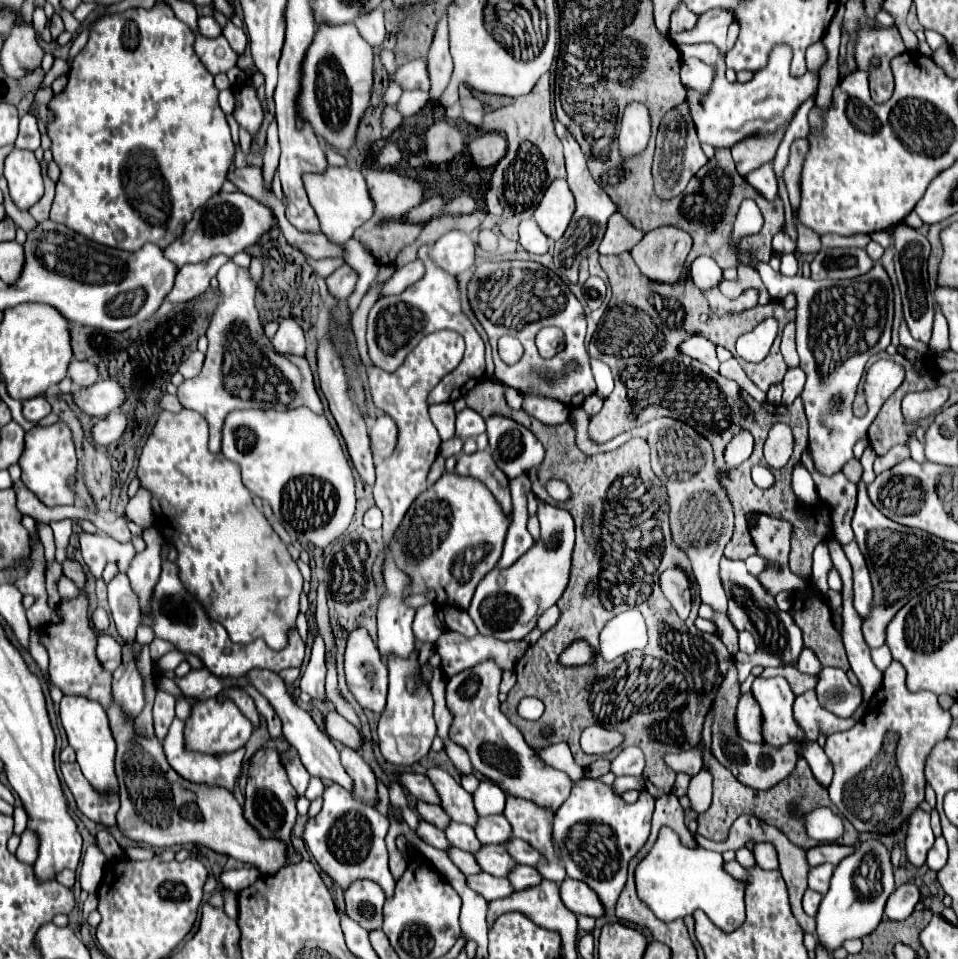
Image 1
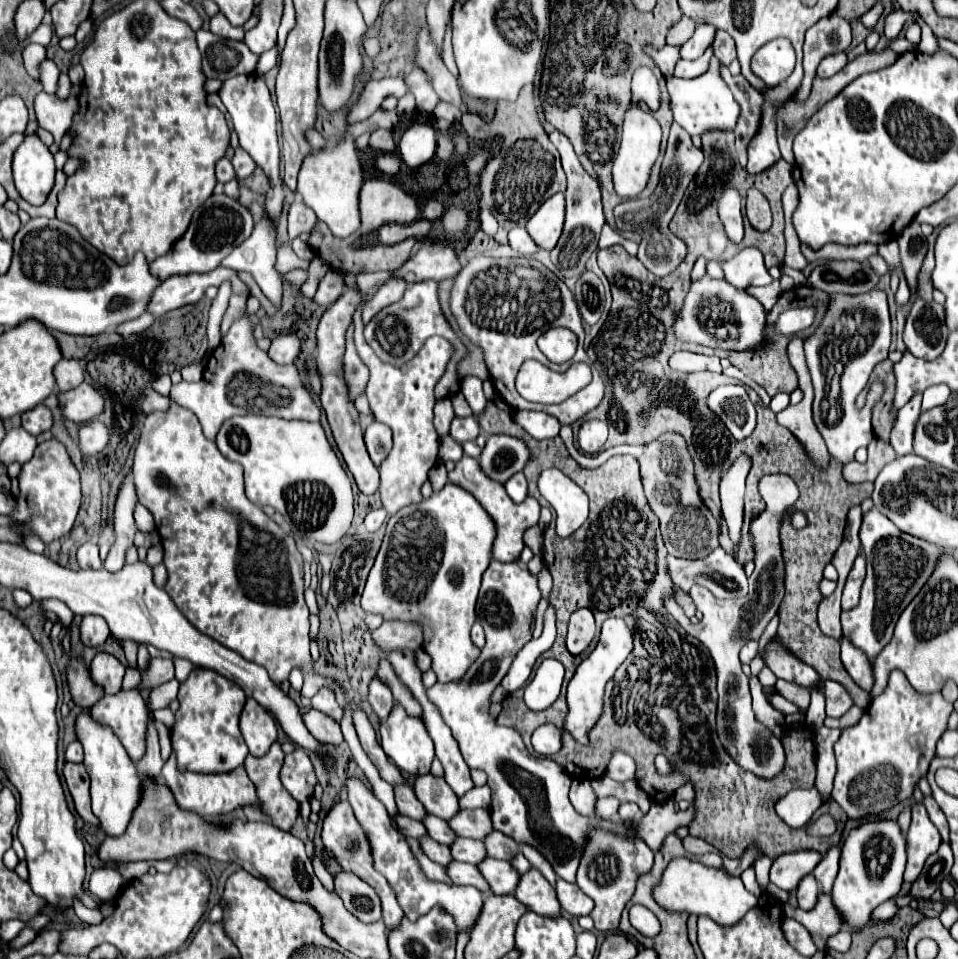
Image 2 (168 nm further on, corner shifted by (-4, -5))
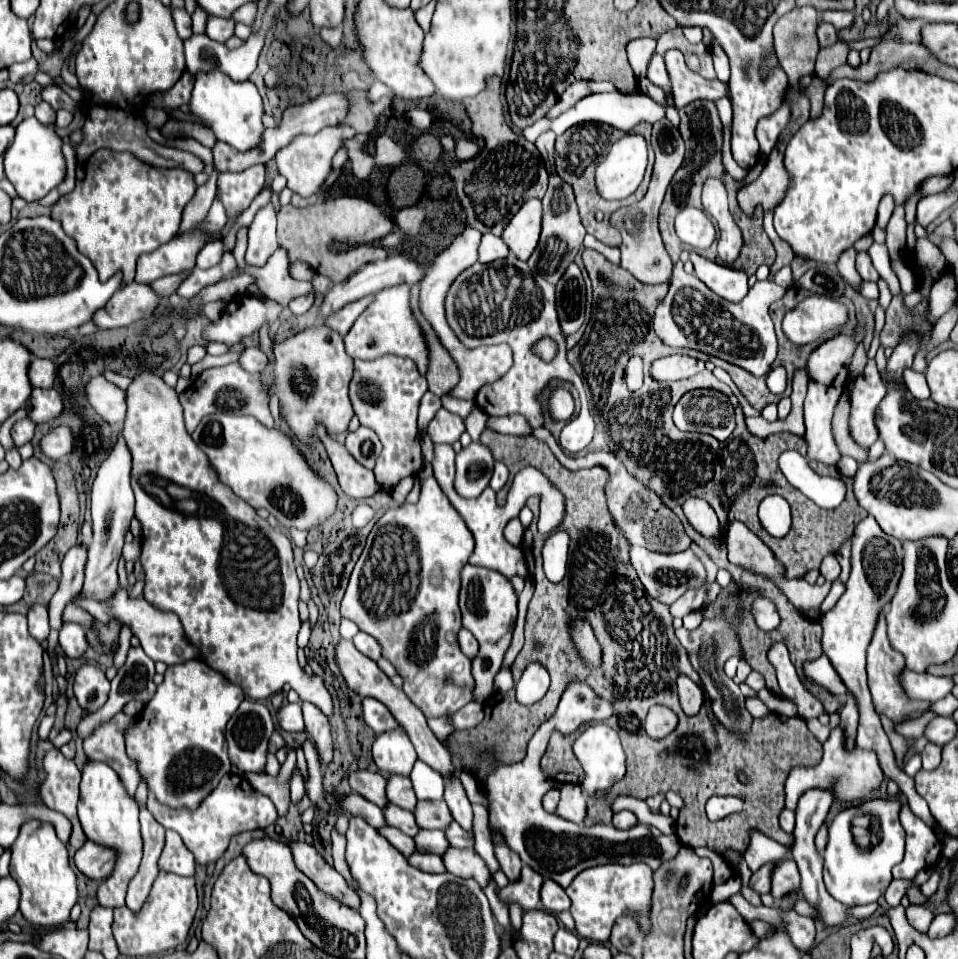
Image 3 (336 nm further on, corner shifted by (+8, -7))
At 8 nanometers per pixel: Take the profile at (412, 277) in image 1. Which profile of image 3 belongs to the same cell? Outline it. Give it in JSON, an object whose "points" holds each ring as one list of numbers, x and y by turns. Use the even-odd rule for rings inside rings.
{"points":[[363,297,363,299,359,299,359,301,347,303,343,309,339,309,339,311,333,313,333,315,329,315,329,317,325,319,325,325,331,327,333,331,337,331,339,335,345,335,345,333,351,329,351,325,355,323,355,319,361,315,361,311,363,311,369,303,371,303,371,297]]}

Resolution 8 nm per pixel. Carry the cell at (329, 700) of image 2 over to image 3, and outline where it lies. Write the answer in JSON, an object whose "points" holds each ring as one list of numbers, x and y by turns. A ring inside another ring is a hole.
{"points":[[307,701,303,703,303,719,305,719,305,729,319,753,321,765,327,767,333,759,333,739,331,739,329,719,313,703]]}

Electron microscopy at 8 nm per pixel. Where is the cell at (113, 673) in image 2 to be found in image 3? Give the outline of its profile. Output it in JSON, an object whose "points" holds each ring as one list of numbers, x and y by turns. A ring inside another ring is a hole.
{"points":[[87,663,77,671,73,687,81,709,89,713,95,713,99,707,103,707,109,697,109,681,105,673,93,663]]}

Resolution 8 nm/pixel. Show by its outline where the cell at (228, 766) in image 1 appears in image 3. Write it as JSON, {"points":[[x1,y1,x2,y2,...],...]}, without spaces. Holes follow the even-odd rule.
{"points":[[233,773,221,779,219,787,199,805,197,811,171,811,169,807,155,803,155,799,149,799,147,807,157,823,181,835,185,847,195,855,195,861,199,865,211,865,219,857,223,857,223,853,229,847,229,839,235,833,265,829,277,821,277,811,273,801,267,795,253,791,253,787,245,777,233,775]]}

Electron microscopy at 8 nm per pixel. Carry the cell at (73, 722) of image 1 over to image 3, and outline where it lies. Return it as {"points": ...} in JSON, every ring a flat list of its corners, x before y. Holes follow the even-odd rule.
{"points":[[87,763,83,769,81,787,83,787,83,795,79,799,77,811,79,811,79,821,87,839,103,847,111,847,115,851,113,873,101,881,99,891,97,891,97,901,101,907,111,907,111,909,123,907,127,885,135,877,141,863,141,855,143,855,139,807,133,801,133,797,127,797,127,793,123,791,123,785,119,783,119,777,105,763]]}

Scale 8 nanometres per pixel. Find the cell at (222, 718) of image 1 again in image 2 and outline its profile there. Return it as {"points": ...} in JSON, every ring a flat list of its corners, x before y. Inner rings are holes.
{"points":[[195,667,189,679,179,687,179,711,175,713,175,727,171,729,171,743,177,753,179,769,225,773,243,765,245,755,249,753,239,729,243,705,245,693,239,685,211,669]]}

